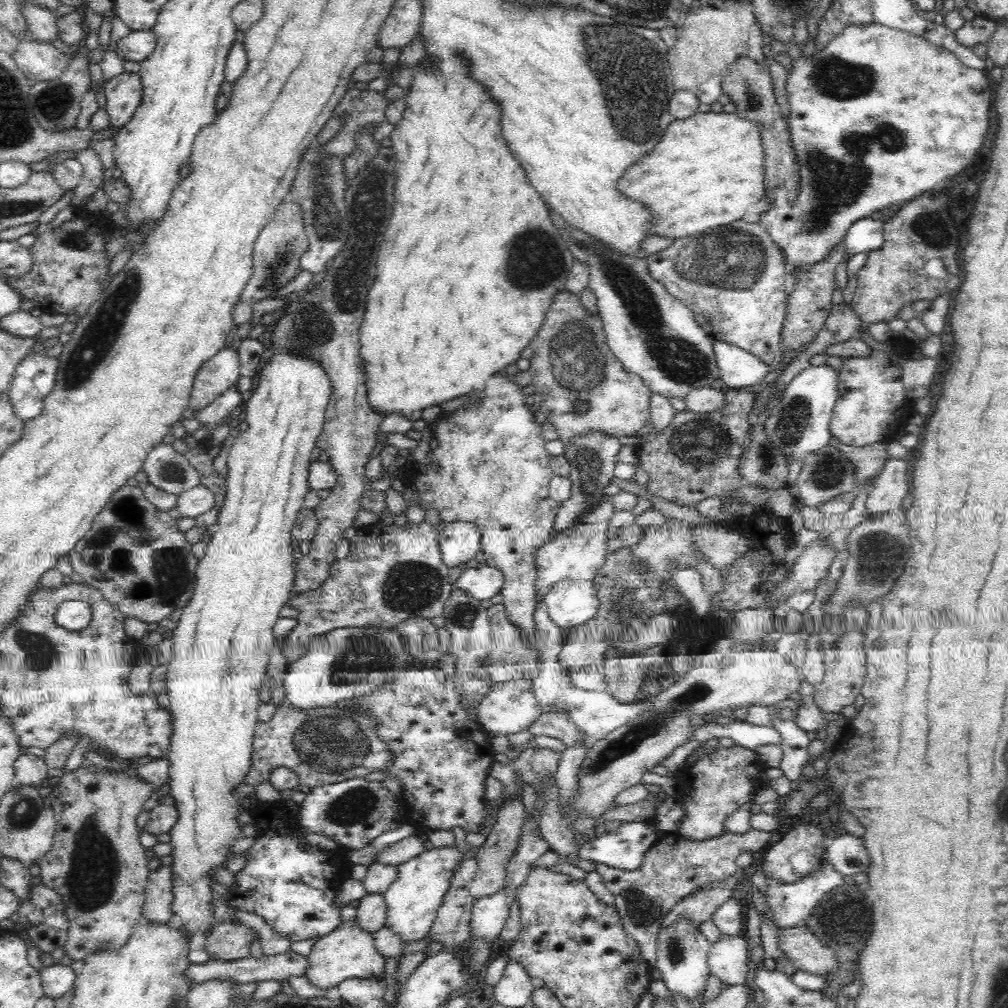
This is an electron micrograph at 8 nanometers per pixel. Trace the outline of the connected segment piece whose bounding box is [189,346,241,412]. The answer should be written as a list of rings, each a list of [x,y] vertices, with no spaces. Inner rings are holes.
[[[224,346],[203,362],[197,372],[189,398],[189,409],[200,412],[224,393],[224,390],[228,390],[232,384],[237,384],[240,377],[238,351],[232,346]]]

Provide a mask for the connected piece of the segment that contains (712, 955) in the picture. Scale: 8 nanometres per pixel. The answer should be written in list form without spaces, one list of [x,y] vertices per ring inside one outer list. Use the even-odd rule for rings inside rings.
[[[722,934],[718,942],[711,945],[707,956],[709,972],[718,976],[721,982],[732,985],[744,985],[750,981],[748,974],[748,950],[747,939],[743,934],[727,936]]]

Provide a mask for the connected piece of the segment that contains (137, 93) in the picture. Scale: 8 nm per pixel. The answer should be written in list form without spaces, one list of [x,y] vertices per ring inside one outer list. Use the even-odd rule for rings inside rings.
[[[124,71],[113,77],[104,88],[109,124],[120,129],[132,120],[143,97],[143,85],[139,73]]]

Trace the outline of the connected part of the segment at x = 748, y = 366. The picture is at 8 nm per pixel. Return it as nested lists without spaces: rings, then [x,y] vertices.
[[[720,339],[712,341],[720,372],[719,378],[729,389],[756,389],[756,383],[761,383],[765,374],[770,374],[772,378],[775,369],[755,354]]]

